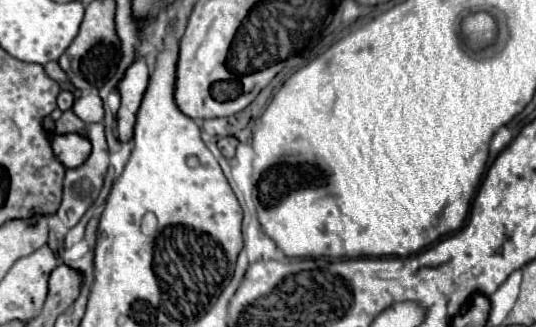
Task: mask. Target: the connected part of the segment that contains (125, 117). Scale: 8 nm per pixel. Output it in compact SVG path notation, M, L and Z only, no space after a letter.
M138 55L138 59L132 63L132 67L126 71L124 79L118 85L122 97L122 105L118 111L118 133L122 143L128 143L134 135L136 113L140 109L140 101L146 87L148 87L148 67L144 63L144 57Z

